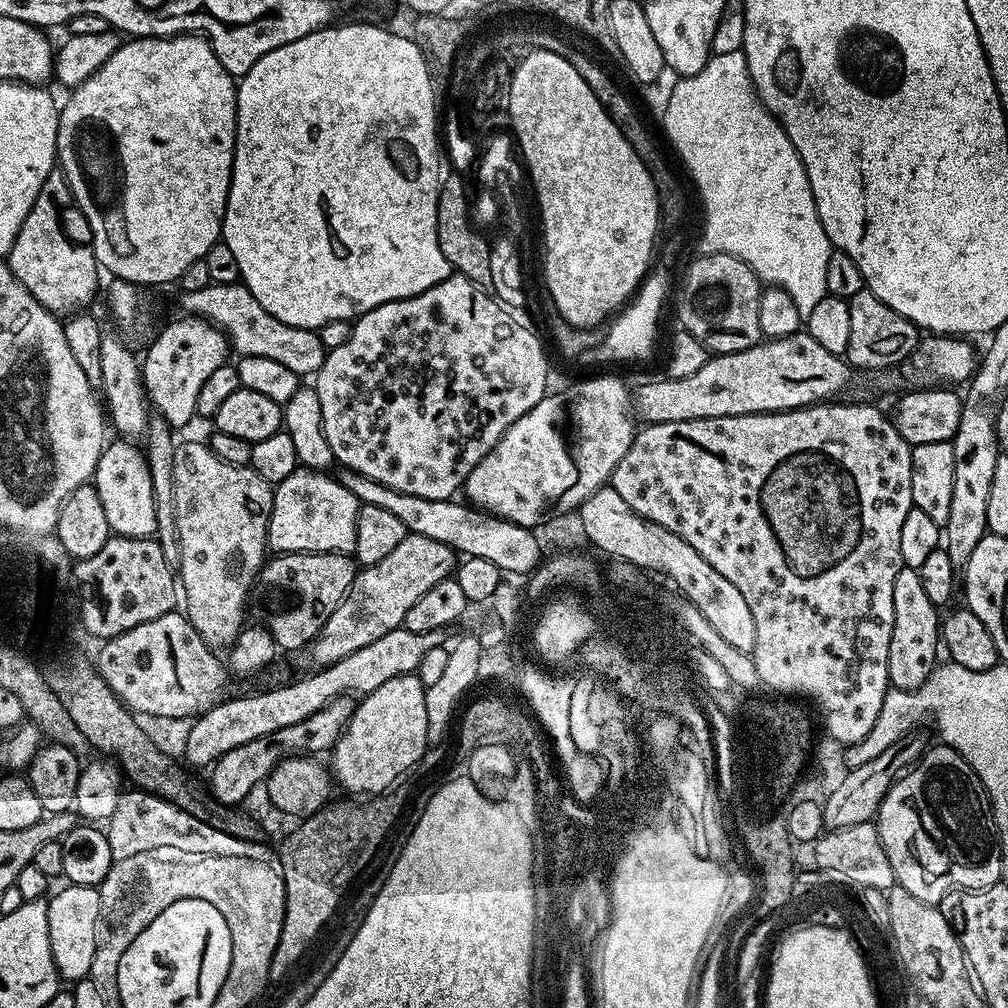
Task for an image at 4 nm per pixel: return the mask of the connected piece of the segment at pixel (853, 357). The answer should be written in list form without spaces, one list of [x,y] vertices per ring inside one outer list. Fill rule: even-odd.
[[[870,291],[854,294],[850,306],[850,342],[846,359],[853,369],[872,368],[883,370],[901,364],[922,339],[921,329],[911,324],[903,312],[890,310]]]

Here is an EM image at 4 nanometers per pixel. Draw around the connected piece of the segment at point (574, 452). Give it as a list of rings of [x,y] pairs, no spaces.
[[[596,376],[593,380],[584,380],[581,384],[572,384],[569,388],[562,389],[561,392],[554,392],[544,395],[538,402],[538,406],[534,406],[526,414],[522,414],[522,418],[518,418],[518,422],[509,426],[504,437],[488,451],[486,458],[482,458],[482,462],[478,462],[478,466],[474,466],[474,470],[470,470],[462,489],[463,495],[468,495],[466,500],[469,505],[475,506],[494,517],[516,523],[520,527],[532,529],[536,524],[546,522],[551,516],[577,511],[580,505],[586,502],[591,495],[594,495],[596,491],[611,481],[618,462],[622,462],[626,450],[630,450],[632,445],[634,435],[632,424],[634,425],[634,420],[630,415],[630,388],[627,388],[616,376]]]

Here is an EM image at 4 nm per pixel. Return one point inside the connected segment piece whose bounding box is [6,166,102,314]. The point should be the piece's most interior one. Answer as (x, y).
(63, 276)

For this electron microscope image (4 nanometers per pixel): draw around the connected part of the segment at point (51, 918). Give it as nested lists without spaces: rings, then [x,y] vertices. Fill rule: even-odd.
[[[69,883],[66,888],[49,897],[47,908],[48,937],[51,954],[61,979],[75,982],[89,977],[96,947],[96,920],[101,910],[101,896],[97,887]]]

